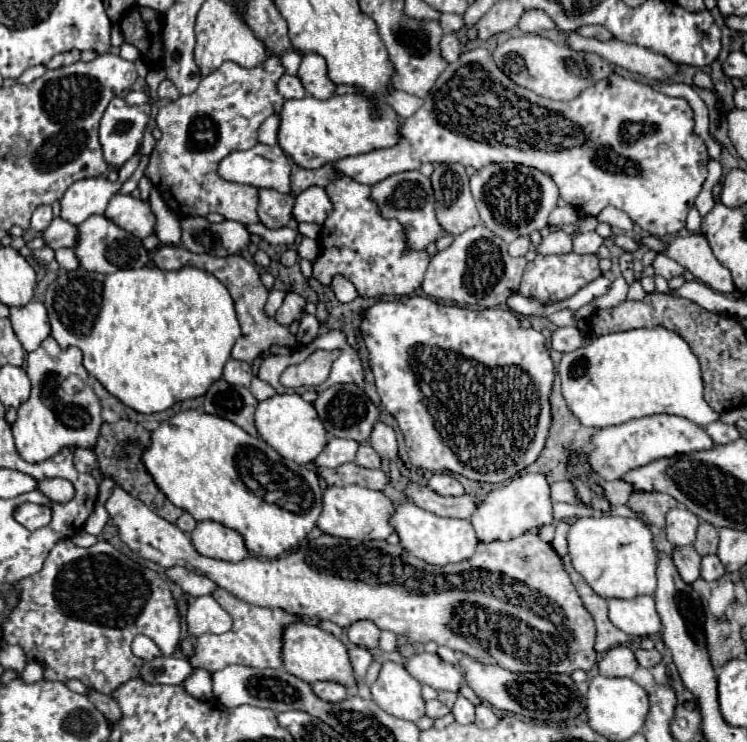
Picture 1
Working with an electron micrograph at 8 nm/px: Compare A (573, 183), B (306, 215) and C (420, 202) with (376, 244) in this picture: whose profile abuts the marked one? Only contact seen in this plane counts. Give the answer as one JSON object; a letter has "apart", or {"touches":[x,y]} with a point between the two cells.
{"A":{"touches":[354,179]},"B":{"touches":[332,206]},"C":{"touches":[393,219]}}

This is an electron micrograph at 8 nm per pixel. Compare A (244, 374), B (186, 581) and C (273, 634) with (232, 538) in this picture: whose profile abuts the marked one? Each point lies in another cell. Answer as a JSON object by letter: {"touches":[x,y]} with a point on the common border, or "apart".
{"A":"apart","B":"apart","C":"apart"}

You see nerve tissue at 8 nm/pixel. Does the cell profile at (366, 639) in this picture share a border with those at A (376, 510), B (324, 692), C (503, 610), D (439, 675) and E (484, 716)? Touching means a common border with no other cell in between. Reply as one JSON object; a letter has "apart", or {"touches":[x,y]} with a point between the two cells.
{"A":"apart","B":"apart","C":{"touches":[365,619]},"D":"apart","E":"apart"}

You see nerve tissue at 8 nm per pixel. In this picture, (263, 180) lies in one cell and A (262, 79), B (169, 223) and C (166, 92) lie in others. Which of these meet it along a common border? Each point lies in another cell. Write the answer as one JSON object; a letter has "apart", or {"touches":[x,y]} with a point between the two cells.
{"A":{"touches":[232,181]},"B":"apart","C":"apart"}

